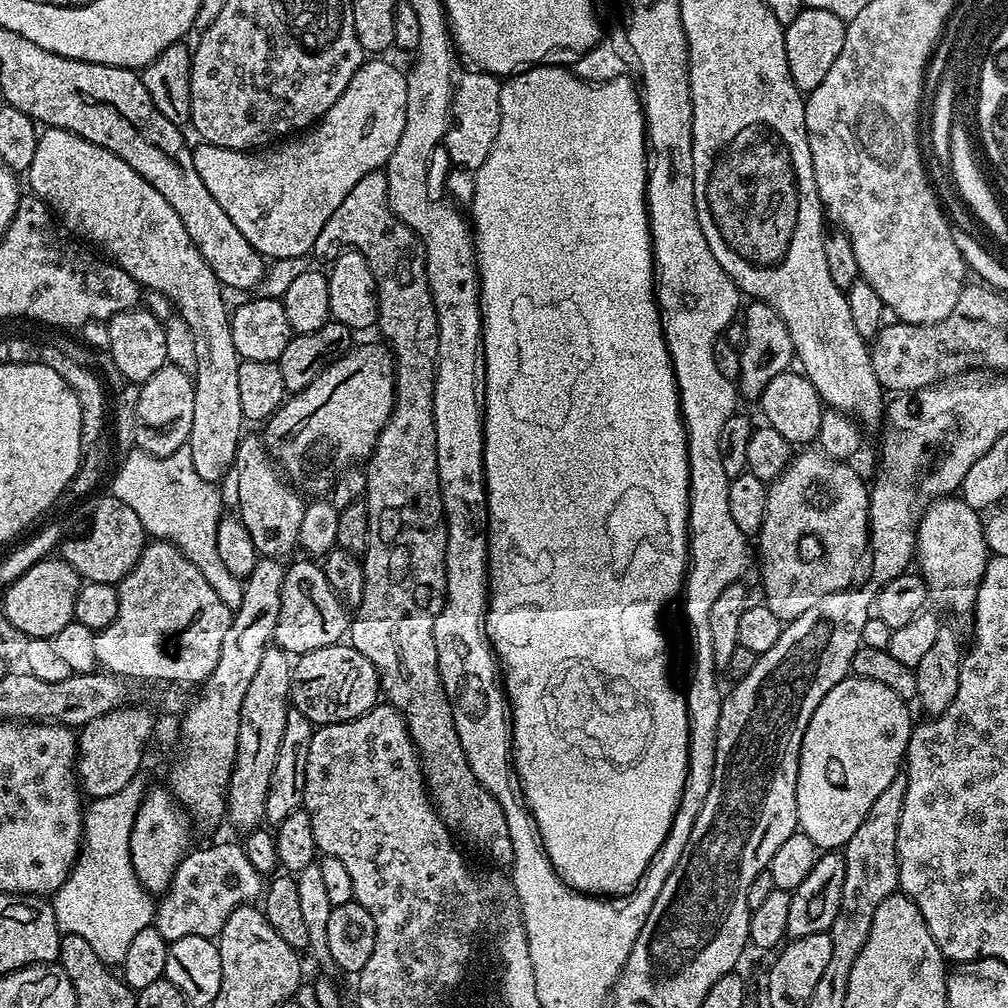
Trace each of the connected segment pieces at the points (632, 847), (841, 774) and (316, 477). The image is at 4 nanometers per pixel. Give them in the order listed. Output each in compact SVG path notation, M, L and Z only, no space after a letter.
M528 66L528 67L525 67L525 68L524 68L524 69L523 69L523 70L520 70L520 71L517 71L517 72L516 72L516 73L515 73L515 74L513 74L513 75L511 75L511 76L509 76L509 77L507 77L507 79L505 79L505 80L504 80L504 81L503 81L503 83L501 83L501 85L500 85L500 125L499 125L499 126L498 126L498 138L494 138L494 146L493 146L493 147L492 147L492 149L491 149L491 150L490 150L490 154L489 154L489 155L488 155L488 157L487 157L487 158L486 158L486 162L482 162L482 166L481 166L481 168L480 168L480 169L478 169L478 170L477 170L477 171L476 171L476 181L475 181L475 182L474 182L474 190L473 190L473 198L472 198L472 201L471 201L471 203L470 203L470 209L472 209L472 212L471 212L471 211L470 211L470 227L471 227L471 229L472 229L472 231L473 231L473 233L474 233L474 239L475 239L475 242L476 242L476 271L477 271L477 272L479 272L479 273L480 273L480 318L481 318L481 321L482 321L482 335L483 335L483 337L484 337L484 369L485 369L485 370L486 370L486 382L485 382L485 383L484 383L484 478L485 478L485 481L486 481L486 487L487 487L487 490L488 490L488 583L489 583L489 585L490 585L490 595L489 595L489 598L488 598L488 610L487 610L487 613L486 613L486 615L485 615L485 618L484 618L484 635L485 635L485 636L487 636L487 637L488 637L488 642L489 642L489 644L491 644L491 646L492 646L492 650L493 650L493 652L495 652L495 653L496 653L496 659L497 659L497 661L498 661L498 667L499 667L499 669L500 669L500 671L501 671L501 673L502 673L502 683L503 683L503 685L504 685L504 694L505 694L505 696L507 696L507 698L508 698L508 707L509 707L509 709L510 709L510 723L511 723L511 725L512 725L512 763L513 763L513 765L514 765L514 767L515 767L515 770L516 770L516 778L517 778L517 781L518 781L518 788L519 788L519 791L520 791L520 792L521 792L521 793L522 793L522 795L523 795L523 797L524 797L524 803L525 803L525 804L527 804L527 806L528 806L528 810L529 810L529 812L531 812L531 814L532 814L532 817L533 817L533 818L535 818L535 820L536 820L536 825L537 825L537 826L538 826L538 830L539 830L539 831L540 831L540 837L541 837L541 838L542 838L542 842L543 842L543 843L544 843L544 849L545 849L545 850L546 850L546 854L547 854L547 855L548 855L548 857L549 857L549 858L550 858L550 862L551 862L551 863L552 863L552 867L553 867L553 868L555 868L555 870L556 870L556 873L558 873L558 875L560 875L560 878L561 878L561 880L563 880L563 881L564 881L564 883L565 883L565 884L567 884L567 885L568 885L568 887L569 887L569 888L571 888L571 889L573 889L573 890L575 890L575 891L577 891L577 892L582 892L582 893L585 893L585 894L628 894L628 893L631 893L631 892L632 892L632 891L633 891L633 889L635 889L635 887L636 887L636 885L637 885L637 884L639 884L639 882L640 882L640 879L642 879L642 877L644 877L644 872L645 872L645 870L647 870L647 868L648 868L648 867L649 867L649 866L650 866L650 862L651 862L651 861L652 861L652 859L653 859L653 858L654 858L654 854L658 854L658 850L659 850L659 849L660 849L660 847L661 847L661 846L662 846L662 842L663 842L663 841L664 841L664 839L665 839L665 838L666 838L666 834L667 834L667 833L668 833L668 831L669 831L669 830L670 830L670 826L671 826L671 825L672 825L672 823L673 823L673 822L674 822L674 818L675 818L675 817L676 817L676 811L677 811L677 810L678 810L678 806L679 806L679 805L680 805L680 799L681 799L681 798L682 798L682 790L683 790L683 789L684 789L684 783L685 783L685 782L686 782L686 774L687 774L687 773L688 773L688 707L687 707L687 706L686 706L686 702L685 702L685 701L684 701L684 692L683 692L683 691L681 691L681 689L679 689L679 690L678 690L678 689L676 689L676 684L675 684L675 682L674 682L674 681L672 681L672 668L671 668L671 666L670 666L670 665L668 665L668 640L667 640L667 638L666 638L666 637L664 637L664 628L663 628L663 626L662 626L662 625L660 625L660 615L662 615L662 614L663 614L663 612L664 612L664 607L666 607L666 606L667 606L667 604L668 604L668 603L670 603L670 602L671 602L671 600L672 600L672 599L674 599L674 598L675 598L675 596L676 596L676 599L677 599L677 597L679 597L679 596L680 596L680 595L681 595L681 592L682 592L682 589L683 589L683 587L684 587L684 585L685 585L685 583L686 583L686 573L687 573L687 571L688 571L688 569L689 569L689 567L690 567L690 553L689 553L689 551L688 551L688 434L687 434L687 431L686 431L686 429L685 429L685 426L684 426L684 417L683 417L683 416L681 416L681 415L680 415L680 392L679 392L679 390L678 390L678 389L677 389L677 388L676 388L676 371L674 371L674 369L672 369L672 355L670 355L670 353L668 353L668 343L667 343L667 342L665 342L665 341L664 341L664 326L663 326L663 324L661 324L661 323L660 323L660 309L659 309L659 307L658 307L658 305L657 305L657 302L656 302L656 294L655 294L655 291L654 291L654 257L653 257L653 254L652 254L652 230L651 230L651 228L649 228L649 226L648 226L648 202L647 202L647 199L646 199L646 197L647 197L647 194L648 194L648 177L649 177L649 175L650 175L650 156L649 156L649 153L648 153L648 152L647 152L647 151L646 151L646 125L645 125L645 122L644 122L644 110L643 110L643 107L642 107L642 96L641 96L641 93L640 93L640 92L639 92L639 91L638 91L638 88L637 88L637 85L636 85L636 84L635 84L635 83L633 83L633 81L632 81L632 84L633 84L633 85L632 85L632 84L631 84L631 82L630 82L630 81L628 81L628 79L629 79L629 77L628 77L628 76L627 76L627 75L622 75L622 76L619 76L619 77L618 77L618 78L614 78L614 79L613 79L613 80L604 80L604 81L603 81L603 82L601 82L601 84L594 84L594 83L591 83L591 82L589 82L589 81L587 81L587 80L585 80L585 79L583 79L583 78L581 78L581 77L580 77L580 76L579 76L579 75L577 75L577 73L576 73L576 72L575 72L575 71L572 71L572 72L573 72L573 73L572 73L572 72L567 72L567 70L566 70L566 69L564 69L564 68L544 68L544 67L548 67L548 66Z
M851 674L842 682L838 682L838 686L834 686L834 690L830 690L830 694L826 694L822 698L822 702L818 702L818 710L814 710L814 718L810 718L810 726L806 726L806 734L802 738L800 765L798 766L798 786L796 787L796 809L798 810L796 823L799 831L806 833L810 838L810 842L816 844L817 849L843 849L844 845L850 842L850 838L854 838L854 830L858 830L858 826L862 826L862 818L866 818L866 814L870 810L870 806L874 806L878 794L882 794L882 790L886 790L886 786L890 786L890 782L894 782L894 778L901 775L902 765L905 763L908 754L908 743L912 737L914 727L912 712L908 708L911 707L905 700L898 698L898 694L894 694L894 690L890 690L890 686L882 686L882 682L870 682L870 678L862 678Z
M383 342L353 347L351 352L324 368L322 374L318 374L318 378L306 386L306 390L291 393L279 410L266 421L262 439L267 455L275 461L279 471L297 492L308 498L323 497L341 472L367 461L372 455L372 447L378 442L392 413L395 397L396 361L391 348Z

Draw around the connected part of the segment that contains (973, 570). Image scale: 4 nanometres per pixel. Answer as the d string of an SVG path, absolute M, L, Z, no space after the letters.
M950 495L932 501L932 503L924 509L924 517L921 518L920 524L916 528L916 554L914 560L917 565L920 563L920 572L922 575L924 575L925 585L923 584L923 587L926 589L926 592L926 587L928 587L929 594L932 595L938 603L945 604L945 606L948 607L950 611L957 612L957 614L960 616L966 615L967 612L969 615L969 613L971 613L973 609L975 609L976 588L980 584L980 579L982 578L982 574L986 570L986 566L988 565L988 561L990 559L990 551L987 546L986 538L984 537L984 526L985 521L982 519L981 513L977 511L977 509L966 506L966 502L963 500L963 498L957 498L955 495Z

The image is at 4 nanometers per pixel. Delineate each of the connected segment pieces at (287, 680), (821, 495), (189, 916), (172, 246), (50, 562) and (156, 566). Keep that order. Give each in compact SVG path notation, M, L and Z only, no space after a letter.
M269 646L246 689L246 698L242 698L238 746L226 793L226 816L243 830L258 828L265 823L270 774L274 774L274 762L278 762L278 746L282 746L282 730L286 730L286 718L290 711L292 665L289 653L283 648Z
M810 448L797 453L778 479L768 484L766 516L758 533L760 540L760 584L764 587L762 603L787 622L806 614L818 598L834 594L853 583L852 575L869 551L869 485L845 461L833 460L822 451Z
M212 844L209 848L189 851L180 860L170 886L156 904L154 926L166 941L191 936L219 937L226 918L243 904L252 904L261 899L265 881L254 870L243 847L236 844Z
M47 127L37 137L26 179L31 193L44 201L71 235L89 245L94 244L95 249L126 270L141 287L168 297L194 336L195 370L192 377L197 384L200 384L200 356L204 356L204 360L234 360L239 357L234 346L230 310L224 306L222 283L198 253L185 224L170 202L124 159L64 128Z
M59 558L39 560L22 578L2 593L2 610L22 634L30 638L50 638L74 619L74 602L81 586L80 575L67 562Z
M153 539L151 542L145 543L134 570L130 570L130 574L126 574L126 578L120 581L116 593L118 594L118 618L114 618L114 622L110 622L110 626L99 629L94 638L94 654L96 655L97 665L111 675L131 678L133 681L135 681L134 679L168 680L164 682L171 682L176 686L185 686L184 684L199 686L203 684L214 670L214 666L218 666L218 654L222 654L222 638L225 636L226 630L230 630L233 609L228 608L226 602L222 602L222 598L218 598L218 594L214 594L214 586L210 586L210 582L206 582L206 578L202 578L202 570L198 570L198 566L194 566L194 562L190 562L190 558L183 556L167 540Z

